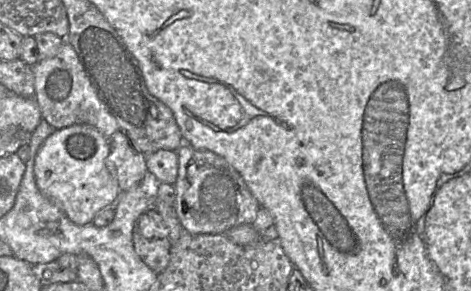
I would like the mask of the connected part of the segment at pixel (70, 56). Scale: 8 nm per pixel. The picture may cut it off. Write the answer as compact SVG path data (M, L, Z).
M68 41L62 43L54 57L41 59L31 68L34 74L35 99L42 118L55 129L84 124L96 128L107 139L119 129L116 119L97 96L77 53Z

